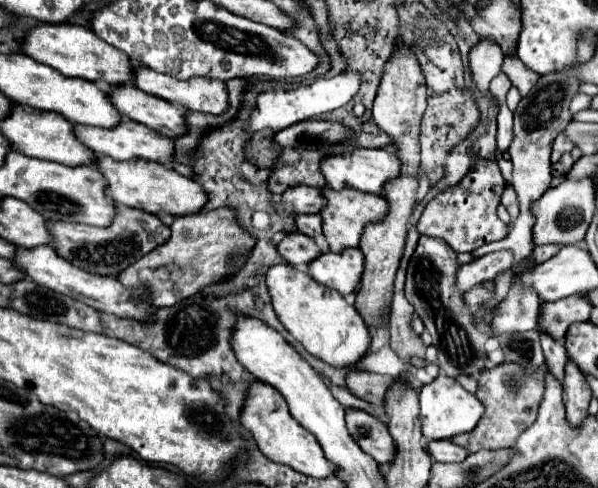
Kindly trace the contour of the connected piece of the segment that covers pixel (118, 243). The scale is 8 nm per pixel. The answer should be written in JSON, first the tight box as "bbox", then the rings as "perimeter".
{"bbox":[47,205,169,275],"perimeter":[[[117,205],[111,225],[107,227],[89,227],[81,223],[67,223],[67,221],[55,221],[47,223],[49,235],[53,237],[53,247],[59,257],[67,259],[71,265],[77,265],[79,269],[85,269],[89,273],[97,275],[117,275],[127,265],[135,263],[139,257],[153,251],[157,245],[161,245],[169,237],[169,227],[159,221],[157,215]]]}

